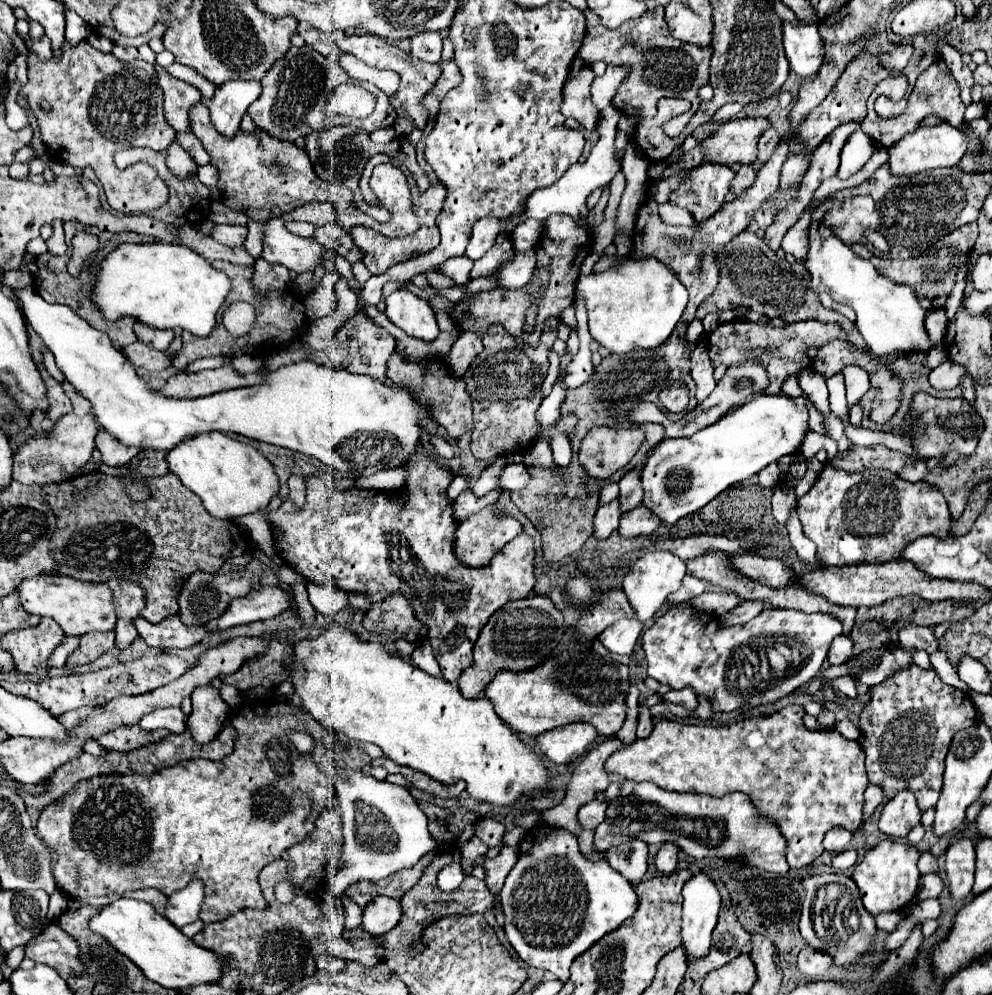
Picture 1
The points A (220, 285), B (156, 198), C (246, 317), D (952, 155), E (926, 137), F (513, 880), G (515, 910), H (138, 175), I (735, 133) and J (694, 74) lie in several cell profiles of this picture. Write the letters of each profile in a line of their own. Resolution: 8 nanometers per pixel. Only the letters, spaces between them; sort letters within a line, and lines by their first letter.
A
B H
C
D E
F G
I
J

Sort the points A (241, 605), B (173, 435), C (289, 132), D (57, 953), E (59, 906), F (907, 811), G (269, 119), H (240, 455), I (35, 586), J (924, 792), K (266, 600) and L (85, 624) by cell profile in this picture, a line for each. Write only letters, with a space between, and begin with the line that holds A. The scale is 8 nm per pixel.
A K
B
C G
D
E
F
H
I L
J

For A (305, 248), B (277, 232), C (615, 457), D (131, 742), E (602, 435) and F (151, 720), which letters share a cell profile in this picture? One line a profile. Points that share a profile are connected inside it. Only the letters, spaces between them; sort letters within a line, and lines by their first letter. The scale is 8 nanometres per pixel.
A B
C E
D
F

